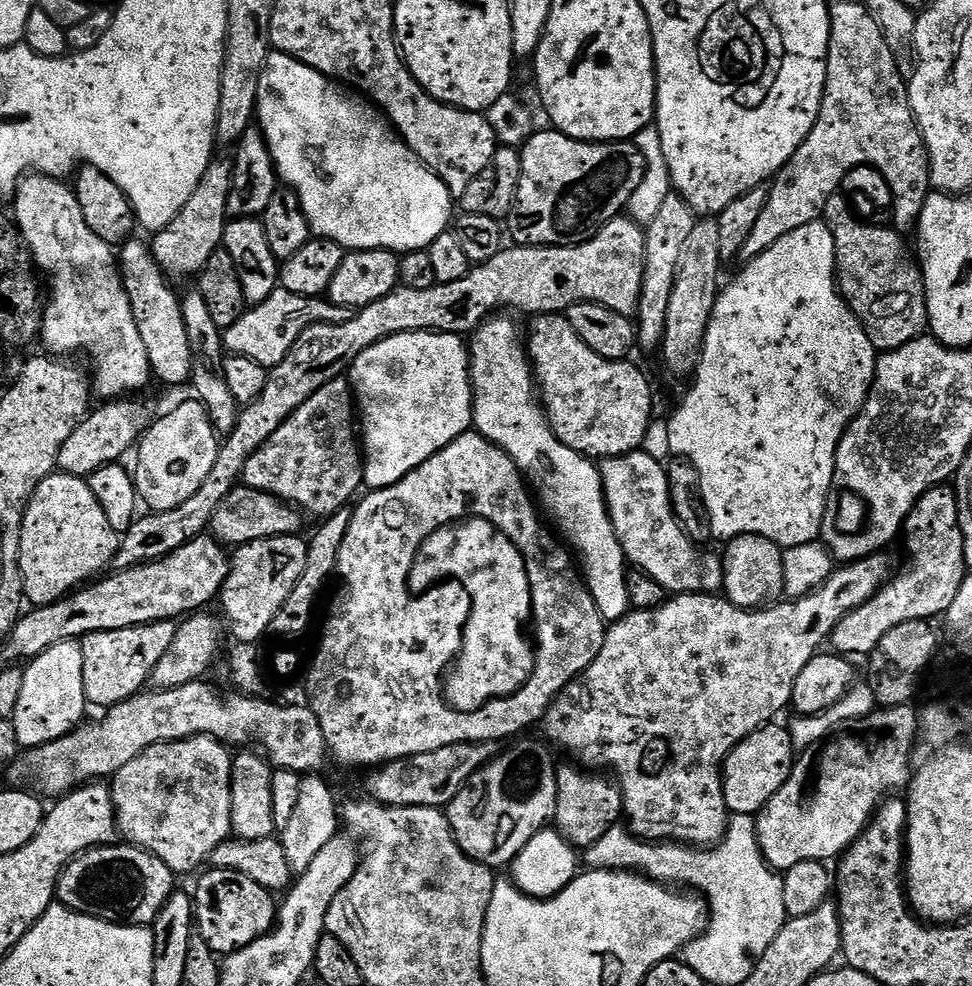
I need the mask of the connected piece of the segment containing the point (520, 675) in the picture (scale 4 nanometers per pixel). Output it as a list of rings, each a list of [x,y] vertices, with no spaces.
[[[478,514],[472,522],[444,528],[418,550],[410,570],[408,591],[413,594],[439,587],[459,587],[468,596],[468,612],[460,626],[459,643],[448,657],[445,672],[445,696],[452,708],[462,713],[476,713],[492,704],[515,699],[526,686],[535,668],[533,644],[540,638],[536,617],[531,568],[527,553],[514,544],[507,529],[496,538],[495,520],[478,524]]]

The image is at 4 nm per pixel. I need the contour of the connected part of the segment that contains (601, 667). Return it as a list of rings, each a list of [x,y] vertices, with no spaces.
[[[877,554],[868,556],[865,560],[854,560],[837,567],[829,579],[815,592],[796,599],[785,599],[785,604],[776,602],[771,606],[761,606],[755,610],[738,608],[735,604],[730,603],[727,598],[717,598],[715,595],[706,592],[685,592],[675,598],[668,599],[666,603],[654,610],[629,611],[627,616],[615,621],[607,629],[604,645],[598,654],[598,658],[594,658],[594,662],[590,662],[590,666],[582,675],[570,681],[552,699],[552,704],[544,712],[542,729],[544,728],[545,737],[543,736],[543,739],[553,745],[556,743],[560,748],[565,748],[573,756],[569,757],[585,769],[608,770],[604,768],[613,768],[616,771],[614,780],[615,783],[619,784],[620,793],[624,799],[623,819],[626,821],[628,831],[639,836],[641,840],[683,842],[689,846],[715,846],[720,843],[720,839],[727,832],[730,819],[726,798],[724,797],[724,778],[722,775],[724,761],[747,736],[754,734],[760,728],[771,725],[775,721],[772,719],[784,707],[787,709],[791,705],[794,682],[798,682],[798,674],[802,674],[802,670],[806,670],[806,662],[813,660],[823,649],[820,647],[826,644],[833,630],[835,630],[837,622],[843,616],[848,616],[856,608],[862,607],[875,592],[880,591],[888,583],[890,573],[893,571],[891,568],[892,560],[888,554]]]

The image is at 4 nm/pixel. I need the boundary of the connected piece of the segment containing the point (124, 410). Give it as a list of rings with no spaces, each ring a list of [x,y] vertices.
[[[116,398],[101,404],[104,405],[97,412],[96,409],[89,411],[84,421],[74,430],[74,434],[70,434],[66,442],[62,442],[56,459],[59,471],[87,478],[103,464],[123,461],[123,456],[128,451],[131,453],[137,447],[140,437],[148,431],[153,419],[152,412],[146,405],[139,404],[136,398]]]

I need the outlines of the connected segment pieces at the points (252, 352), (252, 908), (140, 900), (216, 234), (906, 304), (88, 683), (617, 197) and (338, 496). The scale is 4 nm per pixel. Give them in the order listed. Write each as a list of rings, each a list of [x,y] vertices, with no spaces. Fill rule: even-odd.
[[[277,287],[266,302],[249,307],[234,326],[223,329],[224,347],[231,355],[245,356],[269,370],[276,368],[298,342],[298,334],[315,324],[341,324],[350,322],[353,309],[333,304],[327,298],[290,294],[290,290]]]
[[[208,870],[196,884],[194,903],[196,905],[195,927],[198,935],[210,946],[210,950],[221,957],[250,946],[258,938],[272,931],[278,911],[273,893],[267,892],[254,878],[230,870]]]
[[[109,846],[106,848],[93,848],[92,851],[84,853],[78,859],[72,861],[68,865],[68,869],[60,876],[60,881],[56,887],[56,900],[64,904],[67,908],[74,909],[75,912],[81,912],[84,916],[96,916],[99,920],[110,920],[113,924],[126,924],[129,926],[151,926],[158,918],[158,914],[162,910],[162,906],[170,898],[170,894],[174,890],[174,873],[166,866],[166,862],[162,862],[157,856],[152,856],[142,848],[135,846]]]
[[[213,159],[206,166],[206,174],[202,174],[202,182],[190,194],[190,202],[178,210],[174,222],[166,225],[161,232],[151,237],[150,247],[154,258],[160,263],[160,269],[169,277],[195,277],[210,262],[210,254],[214,254],[224,242],[224,226],[229,219],[228,199],[230,198],[230,182],[232,181],[232,160]]]
[[[843,194],[831,196],[824,207],[822,217],[834,234],[836,243],[836,286],[852,313],[860,320],[877,353],[889,352],[906,342],[915,340],[928,328],[928,307],[924,293],[924,273],[921,272],[913,249],[904,245],[905,237],[895,227],[869,224],[852,211],[848,197]]]
[[[159,620],[153,624],[139,624],[122,630],[106,630],[98,634],[90,634],[80,640],[82,646],[82,686],[86,690],[86,698],[94,709],[107,710],[115,704],[121,704],[131,698],[139,696],[142,689],[151,681],[154,666],[158,666],[162,654],[170,650],[170,642],[174,642],[176,624],[171,620]]]
[[[533,131],[519,149],[522,174],[506,232],[520,246],[567,248],[594,238],[627,209],[634,190],[642,183],[642,174],[646,174],[646,158],[632,142],[589,142],[570,138],[565,132],[547,131]]]
[[[344,378],[326,382],[322,390],[306,398],[306,402],[302,402],[302,406],[298,406],[298,410],[294,410],[294,414],[290,414],[290,418],[286,418],[286,422],[282,422],[282,426],[278,426],[272,437],[246,462],[242,477],[243,487],[274,494],[315,518],[329,516],[345,507],[349,503],[348,499],[356,491],[361,491],[363,482],[362,444],[354,423],[352,385]]]

